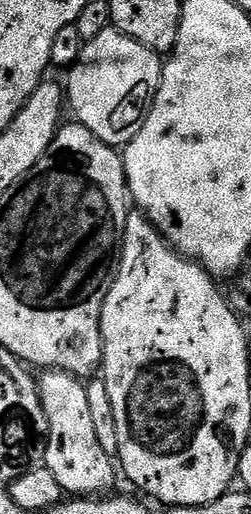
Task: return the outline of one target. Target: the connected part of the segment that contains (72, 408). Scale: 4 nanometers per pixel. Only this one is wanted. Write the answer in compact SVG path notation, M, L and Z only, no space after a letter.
M47 370L38 377L39 401L43 404L47 420L47 455L45 467L53 470L57 482L61 482L64 493L75 498L95 498L112 491L117 476L117 464L101 446L97 429L93 426L93 415L89 412L89 401L84 381L67 372Z

